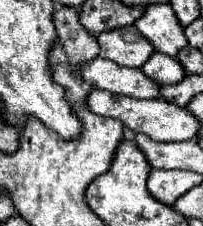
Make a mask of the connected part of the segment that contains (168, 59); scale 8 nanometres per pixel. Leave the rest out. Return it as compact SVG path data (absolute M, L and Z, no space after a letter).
M154 52L148 62L142 66L142 72L156 80L160 86L162 84L176 84L178 80L182 80L186 76L182 64L174 58L174 56L166 56L162 52Z

